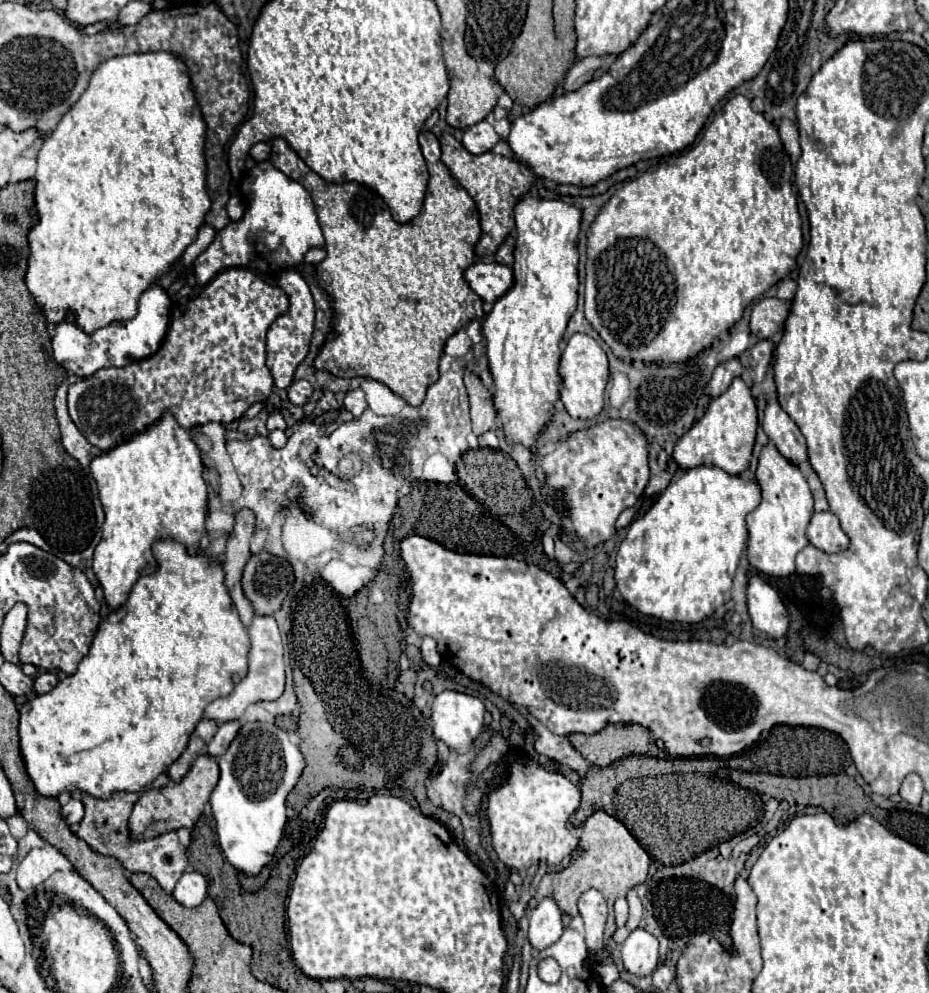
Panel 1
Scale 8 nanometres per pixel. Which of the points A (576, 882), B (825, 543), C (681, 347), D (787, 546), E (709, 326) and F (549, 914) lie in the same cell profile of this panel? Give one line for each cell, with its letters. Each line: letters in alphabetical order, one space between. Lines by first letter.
A
B
C E
D
F

